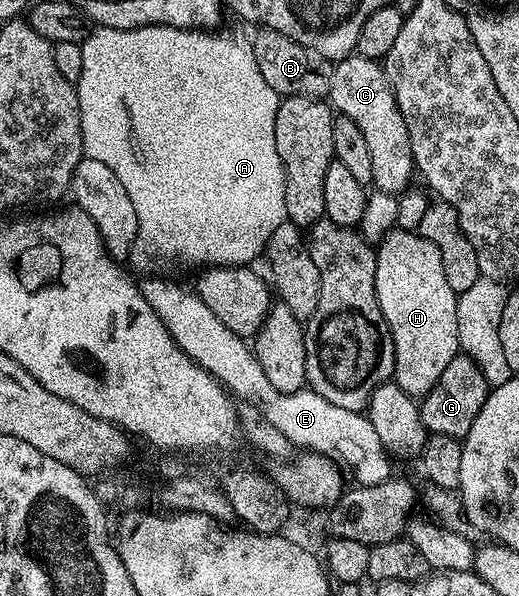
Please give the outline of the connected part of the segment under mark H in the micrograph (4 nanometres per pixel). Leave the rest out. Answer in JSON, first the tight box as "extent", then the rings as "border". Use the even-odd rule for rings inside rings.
{"extent":[374,228,460,400],"border":[[[395,228],[392,232],[388,232],[388,236],[384,236],[382,242],[377,243],[374,291],[376,292],[378,307],[384,316],[384,320],[388,324],[390,335],[392,336],[392,344],[394,345],[394,372],[392,381],[400,388],[404,388],[404,392],[408,392],[415,400],[418,400],[431,390],[436,384],[436,380],[440,380],[444,368],[448,368],[448,364],[452,364],[452,360],[460,353],[460,347],[458,345],[458,325],[456,324],[456,304],[458,303],[458,295],[452,292],[452,287],[448,285],[448,280],[444,276],[444,260],[440,260],[440,248],[436,248],[436,244],[432,244],[432,240],[420,236],[413,229],[402,229],[403,228]]]}

